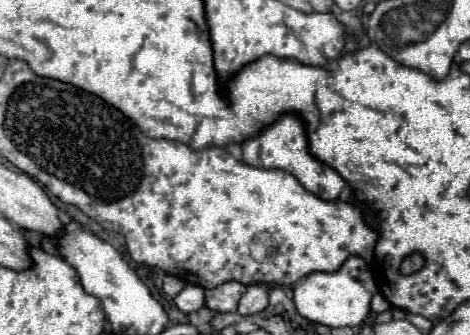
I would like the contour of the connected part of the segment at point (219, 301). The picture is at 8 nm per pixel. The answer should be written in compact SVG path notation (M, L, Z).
M228 282L220 288L206 290L206 306L216 312L236 312L240 296L246 292L246 286L240 282Z

